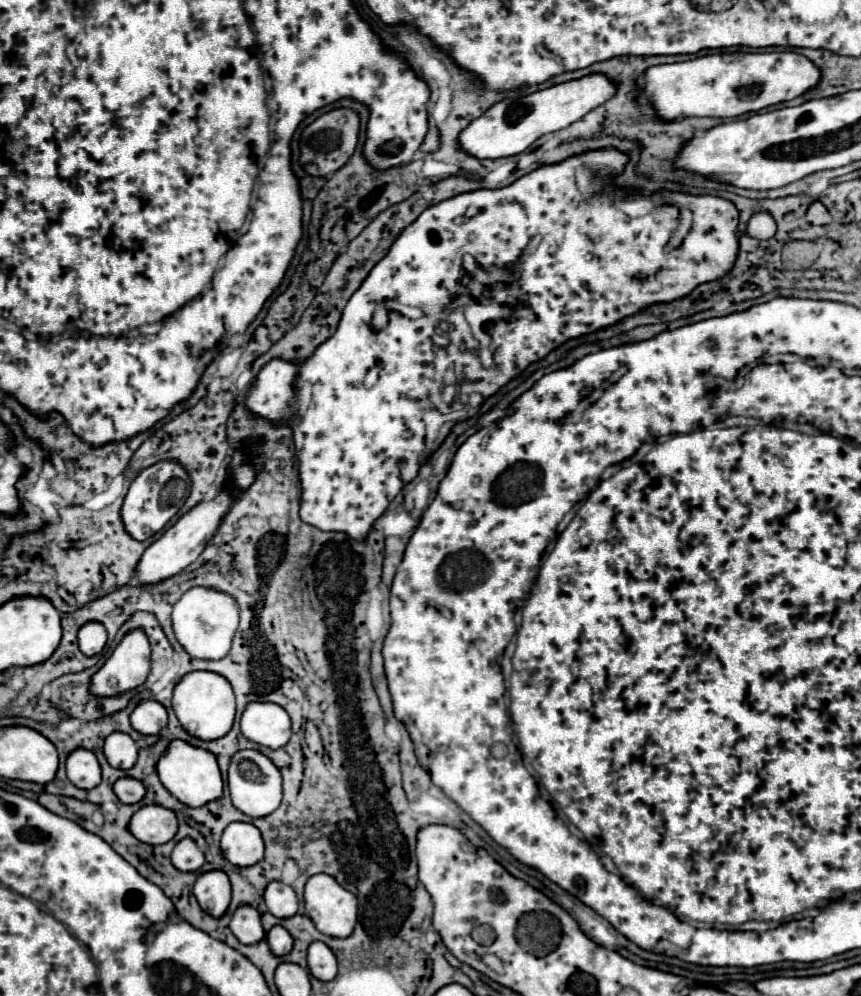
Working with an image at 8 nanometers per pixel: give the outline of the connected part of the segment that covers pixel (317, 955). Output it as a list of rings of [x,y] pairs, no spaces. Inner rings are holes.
[[[313,942],[309,946],[309,970],[317,980],[333,980],[337,976],[337,960],[331,948],[323,942]]]

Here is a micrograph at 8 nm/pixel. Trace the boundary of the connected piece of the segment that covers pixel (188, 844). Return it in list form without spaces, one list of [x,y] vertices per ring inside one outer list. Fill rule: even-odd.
[[[183,838],[181,842],[175,844],[171,862],[175,868],[179,868],[183,872],[193,872],[203,866],[205,858],[203,858],[203,852],[199,850],[199,846],[191,838]]]

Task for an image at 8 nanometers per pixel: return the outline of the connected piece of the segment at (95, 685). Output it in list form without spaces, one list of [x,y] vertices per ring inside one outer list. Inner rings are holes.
[[[129,630],[109,660],[91,678],[91,692],[97,696],[115,696],[137,688],[149,674],[149,658],[151,644],[145,630]]]

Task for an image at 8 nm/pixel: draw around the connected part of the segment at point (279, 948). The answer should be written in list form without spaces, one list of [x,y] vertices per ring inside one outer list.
[[[273,926],[267,932],[267,942],[269,942],[273,954],[277,954],[277,956],[285,956],[293,948],[293,936],[283,926]]]

